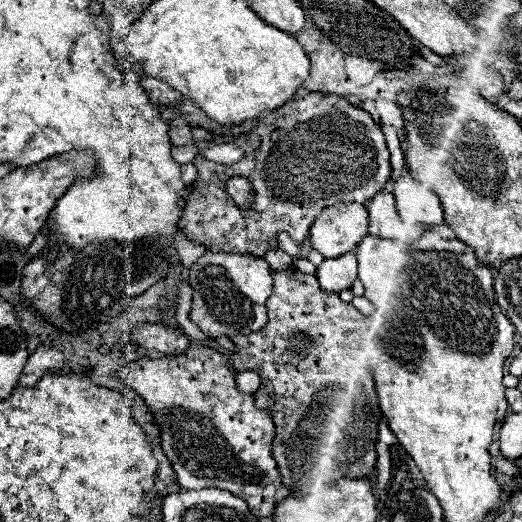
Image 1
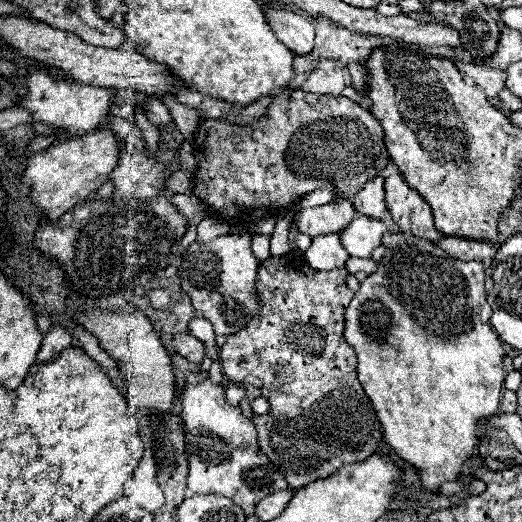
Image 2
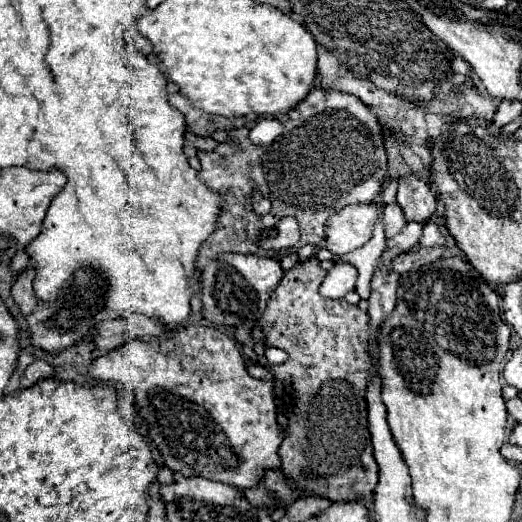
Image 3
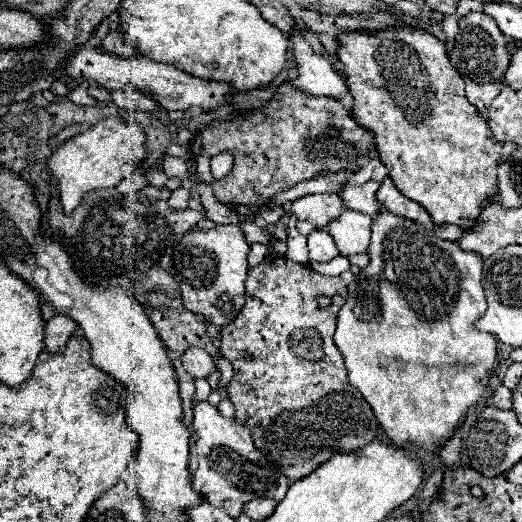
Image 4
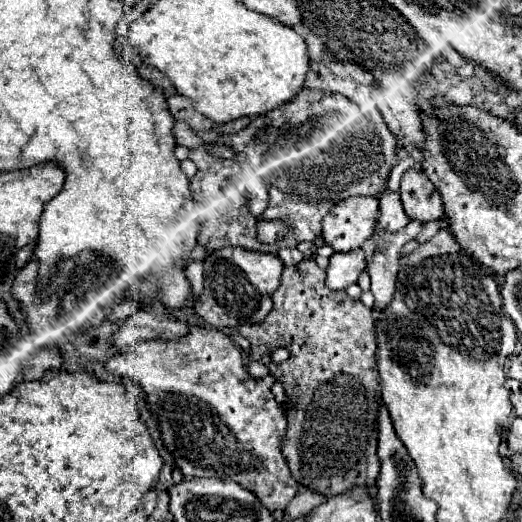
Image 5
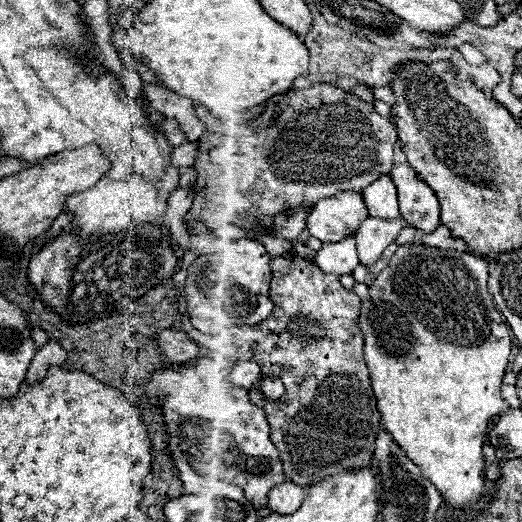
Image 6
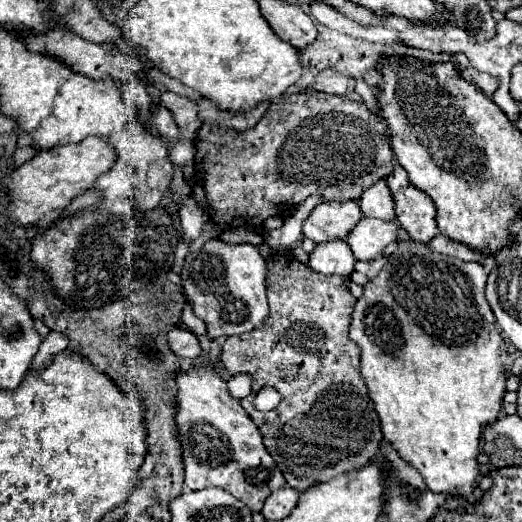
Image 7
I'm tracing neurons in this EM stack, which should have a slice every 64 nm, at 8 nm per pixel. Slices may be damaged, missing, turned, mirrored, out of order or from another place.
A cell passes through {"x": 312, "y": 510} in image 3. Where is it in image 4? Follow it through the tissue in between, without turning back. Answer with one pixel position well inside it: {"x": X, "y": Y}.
{"x": 258, "y": 510}

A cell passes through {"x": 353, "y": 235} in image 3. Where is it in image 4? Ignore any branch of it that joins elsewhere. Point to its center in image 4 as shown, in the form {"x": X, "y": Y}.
{"x": 320, "y": 209}

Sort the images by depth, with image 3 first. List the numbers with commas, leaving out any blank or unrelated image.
3, 5, 1, 6, 7, 2, 4

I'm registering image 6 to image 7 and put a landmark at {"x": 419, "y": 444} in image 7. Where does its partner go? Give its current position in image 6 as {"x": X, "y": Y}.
{"x": 419, "y": 438}

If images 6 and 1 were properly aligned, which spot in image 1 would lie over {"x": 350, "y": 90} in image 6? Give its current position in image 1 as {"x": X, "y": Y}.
{"x": 348, "y": 101}

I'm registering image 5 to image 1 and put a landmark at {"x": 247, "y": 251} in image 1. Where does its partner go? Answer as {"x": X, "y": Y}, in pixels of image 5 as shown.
{"x": 253, "y": 243}

